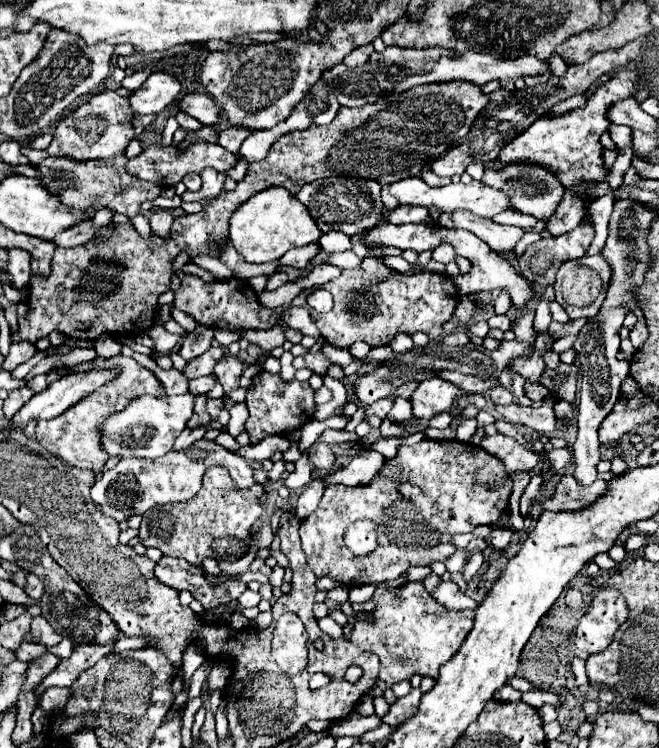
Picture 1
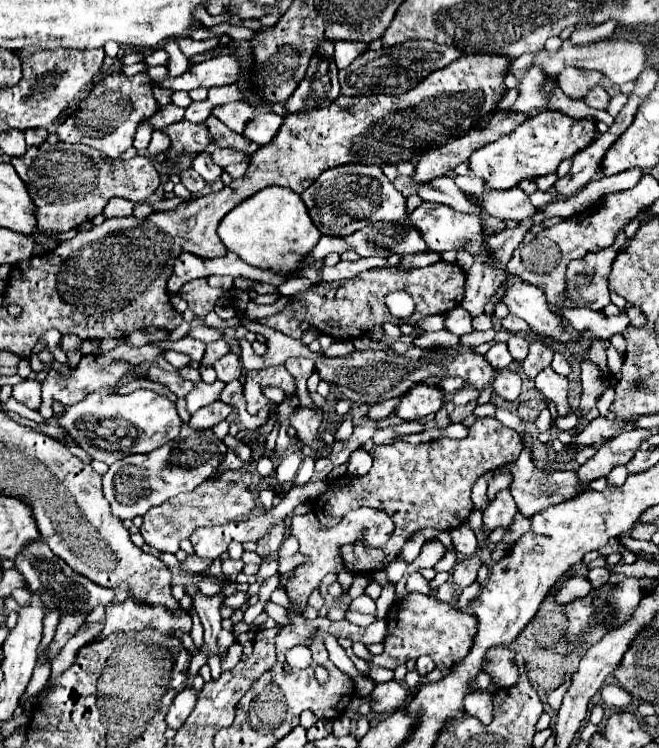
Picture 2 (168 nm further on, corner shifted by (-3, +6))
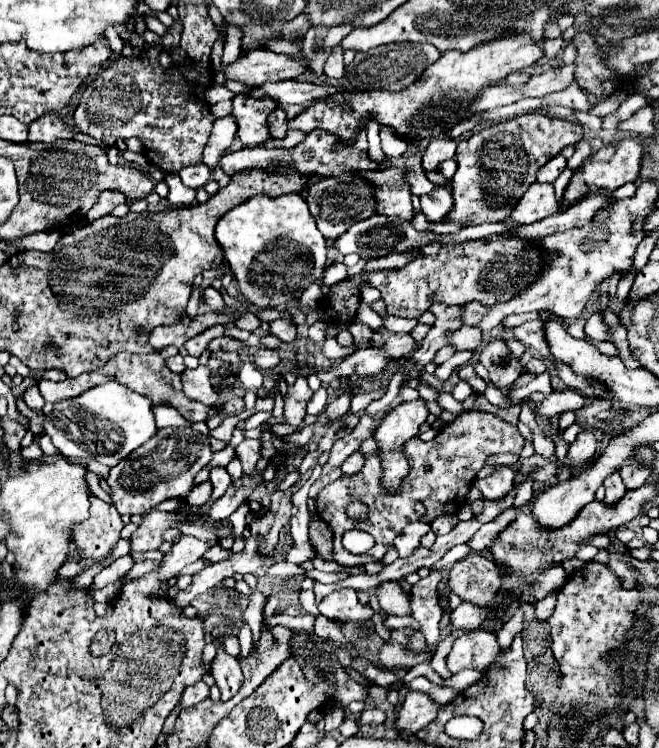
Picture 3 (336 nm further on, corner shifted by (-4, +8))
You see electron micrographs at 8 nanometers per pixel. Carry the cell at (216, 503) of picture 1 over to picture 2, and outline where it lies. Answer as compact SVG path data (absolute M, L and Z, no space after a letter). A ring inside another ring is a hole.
M230 470L220 474L218 478L210 478L202 482L196 490L178 494L176 498L164 502L162 506L156 506L148 510L148 514L142 516L142 526L140 534L144 542L158 552L176 552L180 540L188 538L196 528L200 526L216 526L216 524L226 524L232 520L238 520L240 516L246 516L254 508L254 494L250 492L250 472L248 470Z

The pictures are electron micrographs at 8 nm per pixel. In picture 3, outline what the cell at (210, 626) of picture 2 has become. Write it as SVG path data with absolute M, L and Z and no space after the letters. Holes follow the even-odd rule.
M221 638L215 640L215 646L217 646L217 654L215 654L213 664L211 664L211 674L221 690L221 698L229 700L241 688L243 672L241 672L239 660L235 656L227 654L227 650L223 648Z

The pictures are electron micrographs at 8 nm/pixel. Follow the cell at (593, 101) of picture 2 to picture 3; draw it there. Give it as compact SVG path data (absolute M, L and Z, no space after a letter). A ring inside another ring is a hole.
M573 64L547 70L540 75L533 75L524 85L522 92L526 98L536 98L546 94L565 90L573 82Z

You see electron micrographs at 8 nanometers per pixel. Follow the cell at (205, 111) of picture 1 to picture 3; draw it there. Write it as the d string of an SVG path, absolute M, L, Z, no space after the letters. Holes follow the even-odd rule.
M233 98L233 118L237 122L237 138L247 146L269 140L267 116L277 106L271 98Z

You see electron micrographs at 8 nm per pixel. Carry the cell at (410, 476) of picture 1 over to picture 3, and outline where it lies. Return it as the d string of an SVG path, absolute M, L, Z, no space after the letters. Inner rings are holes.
M463 412L457 416L455 422L445 424L439 434L423 442L417 436L409 440L403 446L405 458L409 462L409 474L403 478L401 488L397 492L389 492L381 488L383 480L383 468L381 468L381 456L371 454L365 460L365 466L351 476L341 476L339 480L327 484L319 496L317 496L317 514L321 520L331 524L331 530L335 534L335 558L341 566L363 566L367 562L381 562L385 552L393 546L395 538L399 532L415 522L415 520L425 520L431 524L439 516L447 514L457 514L461 504L467 500L467 494L471 490L473 480L477 478L477 472L485 466L487 458L493 454L515 454L519 456L525 446L525 440L517 426L511 426L503 422L495 414L487 412ZM353 502L361 502L367 506L369 516L365 520L353 520L347 516L347 506ZM415 502L425 502L427 506L427 516L419 518L413 510ZM347 530L365 530L375 538L375 546L365 552L365 554L351 554L341 546L341 538Z

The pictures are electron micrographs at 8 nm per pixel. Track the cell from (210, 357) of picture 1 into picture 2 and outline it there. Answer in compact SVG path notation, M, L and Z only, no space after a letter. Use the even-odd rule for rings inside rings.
M216 340L216 342L210 342L206 346L206 352L204 352L204 358L202 358L202 364L214 364L218 358L222 358L224 354L230 352L230 346L226 344L226 340Z

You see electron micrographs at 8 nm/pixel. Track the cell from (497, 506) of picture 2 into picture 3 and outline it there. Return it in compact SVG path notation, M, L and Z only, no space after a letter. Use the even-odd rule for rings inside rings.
M503 466L493 476L475 480L473 486L483 494L485 500L495 502L495 500L503 500L513 490L513 480L515 480L515 472L509 466Z

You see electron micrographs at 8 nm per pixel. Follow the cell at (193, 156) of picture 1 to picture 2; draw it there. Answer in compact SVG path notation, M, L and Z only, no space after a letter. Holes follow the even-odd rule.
M218 148L214 154L212 154L214 162L218 166L228 166L228 164L238 164L238 162L248 162L248 154L242 154L242 152L236 152L236 150L230 150L230 148Z

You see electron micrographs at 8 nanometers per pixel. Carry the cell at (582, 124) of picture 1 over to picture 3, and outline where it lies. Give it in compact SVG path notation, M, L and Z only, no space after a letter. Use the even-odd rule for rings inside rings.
M535 112L517 116L501 124L491 124L481 132L475 132L469 138L461 140L455 154L459 168L451 178L455 208L449 214L449 220L483 224L509 218L513 204L517 204L517 200L525 194L525 188L535 182L535 172L539 172L539 168L545 166L553 156L557 156L565 146L577 144L581 138L581 124L549 118Z

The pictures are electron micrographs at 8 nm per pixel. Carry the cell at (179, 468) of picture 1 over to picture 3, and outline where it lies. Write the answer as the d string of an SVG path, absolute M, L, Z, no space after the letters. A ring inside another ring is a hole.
M191 426L189 428L163 428L157 432L153 440L133 450L125 460L121 460L117 466L111 468L107 476L107 484L111 488L111 502L121 516L133 516L133 514L145 514L169 498L183 498L193 490L197 472L203 470L211 462L211 458L213 458L213 448L209 444L207 434L201 434L193 430Z

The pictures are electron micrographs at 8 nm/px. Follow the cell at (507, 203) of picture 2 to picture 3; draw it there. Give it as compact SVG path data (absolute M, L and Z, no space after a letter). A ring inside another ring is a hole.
M533 182L523 198L517 202L517 206L511 210L511 218L515 218L515 222L519 224L533 224L551 216L557 210L559 204L555 200L553 184Z

